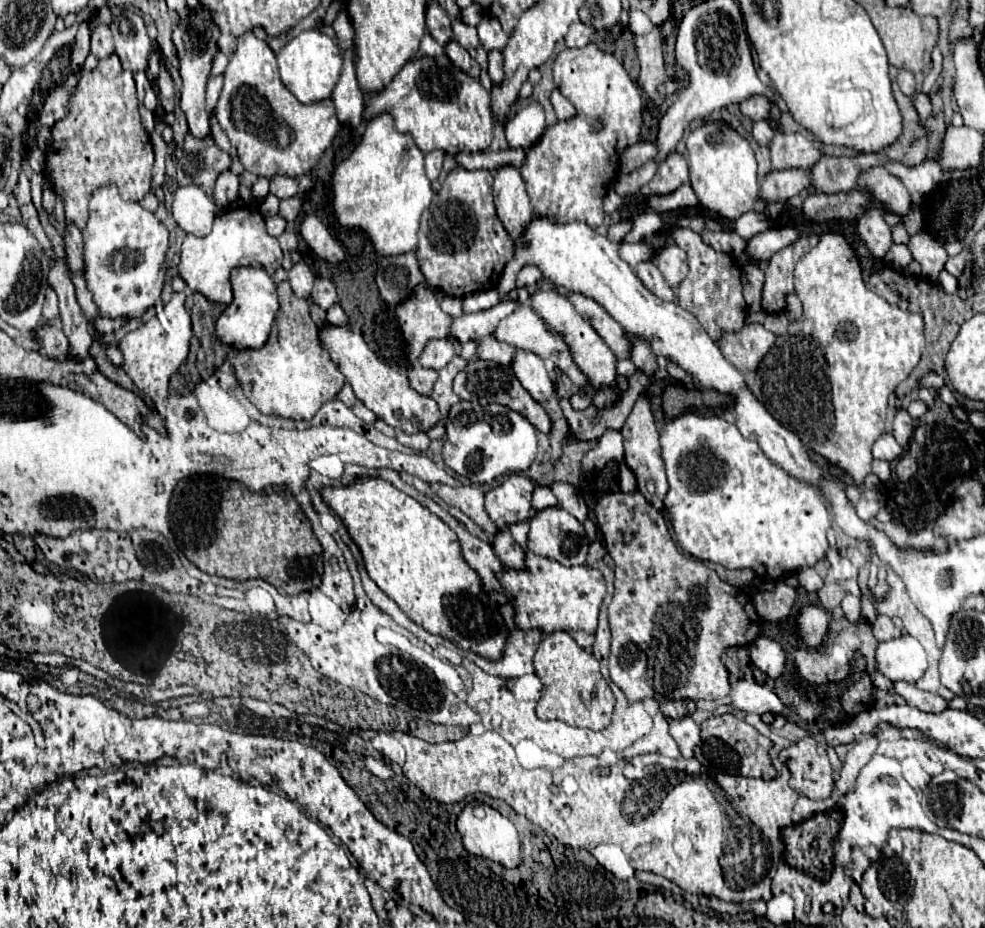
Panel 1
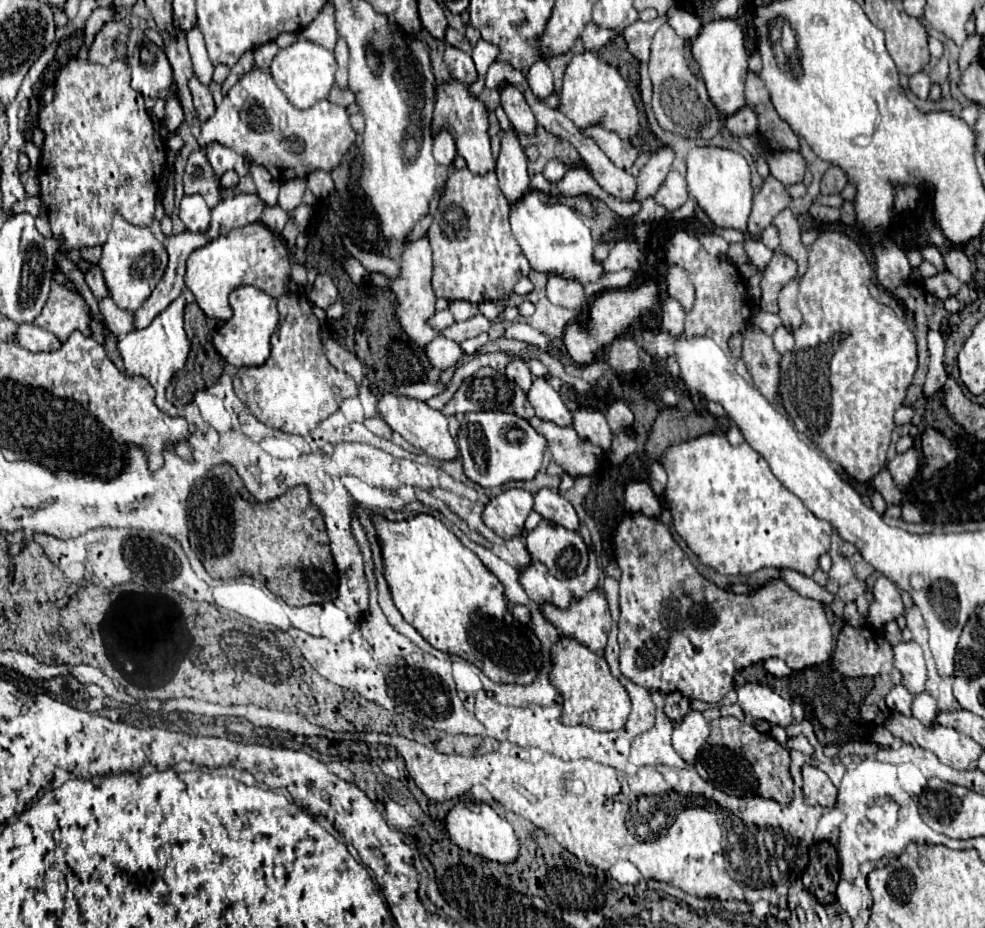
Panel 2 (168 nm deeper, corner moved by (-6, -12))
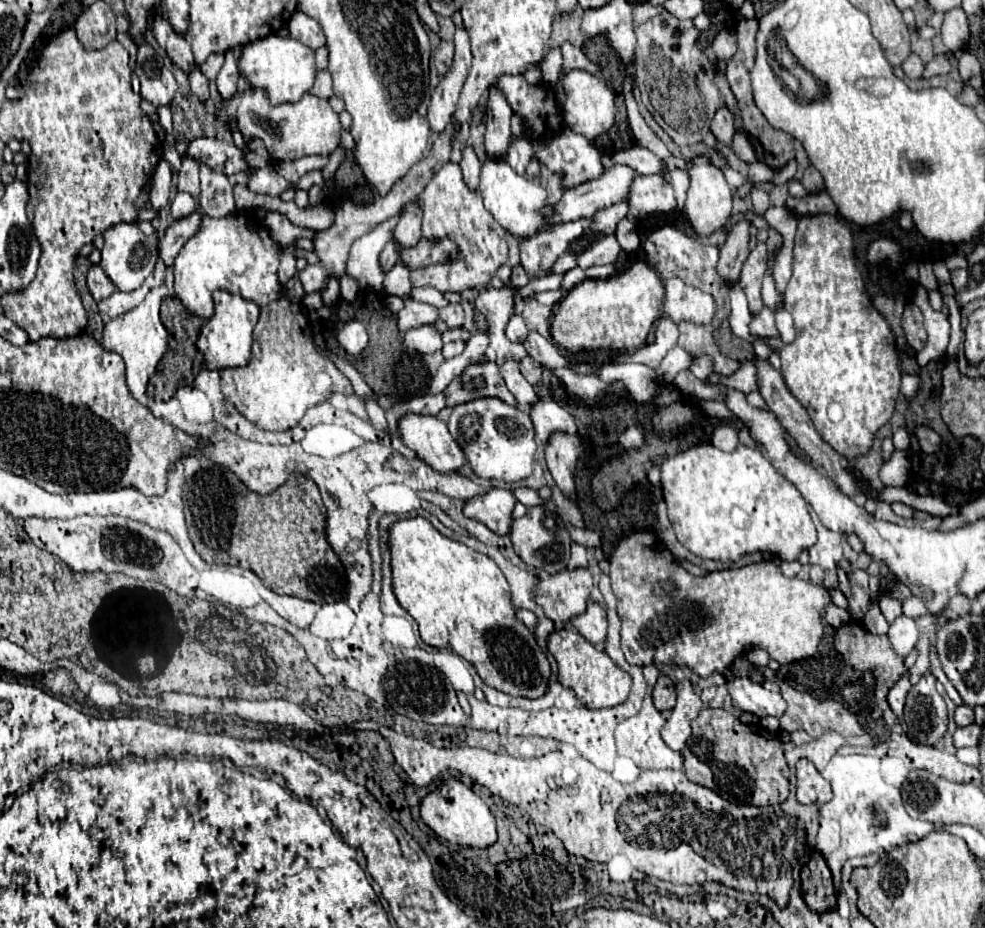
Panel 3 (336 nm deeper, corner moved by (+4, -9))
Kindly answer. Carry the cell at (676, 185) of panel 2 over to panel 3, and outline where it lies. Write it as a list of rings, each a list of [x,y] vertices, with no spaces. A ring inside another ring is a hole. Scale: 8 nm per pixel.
[[[638,175],[630,185],[628,213],[632,217],[644,217],[648,213],[668,213],[676,209],[672,185],[656,175]]]

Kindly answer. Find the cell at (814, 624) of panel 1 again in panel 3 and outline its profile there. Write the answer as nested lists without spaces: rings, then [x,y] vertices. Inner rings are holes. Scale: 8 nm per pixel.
[[[632,533],[626,539],[622,539],[610,559],[610,579],[612,579],[612,591],[618,599],[618,615],[622,619],[622,651],[626,655],[626,659],[632,665],[658,665],[658,663],[668,663],[668,665],[686,665],[692,671],[696,671],[700,677],[708,677],[712,671],[720,671],[724,673],[728,669],[728,665],[742,655],[746,645],[752,647],[760,647],[764,651],[770,653],[770,659],[778,661],[780,665],[786,665],[790,661],[798,661],[798,659],[808,659],[817,653],[818,645],[822,639],[824,627],[822,623],[822,616],[824,607],[828,607],[832,603],[832,595],[828,587],[822,585],[814,585],[810,581],[798,579],[798,577],[784,577],[782,571],[778,569],[778,565],[774,565],[772,561],[760,561],[760,563],[752,563],[752,565],[744,565],[744,567],[736,567],[736,569],[722,569],[722,571],[710,571],[702,577],[696,577],[692,573],[688,573],[676,559],[674,555],[664,547],[664,543],[660,543],[652,533]]]

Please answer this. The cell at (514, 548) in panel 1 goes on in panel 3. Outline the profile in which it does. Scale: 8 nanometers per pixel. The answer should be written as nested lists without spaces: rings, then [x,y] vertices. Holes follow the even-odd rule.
[[[588,569],[562,571],[554,577],[540,579],[534,589],[534,601],[544,609],[546,617],[554,623],[568,623],[584,613],[590,601],[592,577]]]

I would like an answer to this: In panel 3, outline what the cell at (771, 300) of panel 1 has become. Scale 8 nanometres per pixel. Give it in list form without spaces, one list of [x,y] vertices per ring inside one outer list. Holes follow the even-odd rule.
[[[758,243],[750,251],[750,255],[748,255],[748,259],[742,267],[740,279],[738,279],[738,285],[744,289],[748,303],[762,303],[760,289],[762,289],[762,277],[764,277],[764,271],[766,271],[766,263],[768,263],[766,245]]]

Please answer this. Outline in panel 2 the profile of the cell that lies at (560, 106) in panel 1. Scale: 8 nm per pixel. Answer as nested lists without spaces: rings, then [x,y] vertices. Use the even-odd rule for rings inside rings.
[[[586,126],[586,128],[582,128],[582,134],[590,140],[594,140],[600,146],[600,150],[614,162],[614,166],[624,168],[624,170],[632,168],[638,152],[634,150],[634,146],[630,142],[620,140],[614,132],[602,130],[598,126]]]

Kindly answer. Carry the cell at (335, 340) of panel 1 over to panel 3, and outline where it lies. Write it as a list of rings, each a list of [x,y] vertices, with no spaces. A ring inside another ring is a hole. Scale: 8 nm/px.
[[[408,413],[400,419],[400,437],[426,465],[436,473],[454,473],[466,461],[462,447],[454,441],[444,421],[438,417],[424,417]]]

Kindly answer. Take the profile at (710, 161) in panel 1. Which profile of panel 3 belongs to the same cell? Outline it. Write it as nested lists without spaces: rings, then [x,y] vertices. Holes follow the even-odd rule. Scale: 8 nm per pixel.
[[[696,157],[688,165],[688,173],[690,173],[690,189],[688,189],[684,211],[688,215],[690,225],[698,233],[698,237],[704,239],[712,235],[714,231],[718,231],[728,221],[730,211],[732,211],[732,189],[728,187],[722,171],[714,167],[706,157]]]

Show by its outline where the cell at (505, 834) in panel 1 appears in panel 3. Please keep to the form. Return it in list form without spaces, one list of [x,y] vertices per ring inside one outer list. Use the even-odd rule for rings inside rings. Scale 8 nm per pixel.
[[[458,779],[438,783],[438,787],[422,799],[420,817],[436,835],[448,839],[450,843],[468,847],[488,847],[496,841],[496,819],[490,813],[488,805]]]

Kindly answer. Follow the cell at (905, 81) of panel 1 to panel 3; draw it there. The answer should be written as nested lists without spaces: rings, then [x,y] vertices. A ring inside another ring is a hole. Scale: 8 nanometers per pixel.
[[[910,53],[910,57],[902,63],[902,69],[904,69],[904,73],[906,73],[910,79],[918,79],[918,77],[922,77],[924,63],[922,63],[922,59],[920,59],[916,53]]]

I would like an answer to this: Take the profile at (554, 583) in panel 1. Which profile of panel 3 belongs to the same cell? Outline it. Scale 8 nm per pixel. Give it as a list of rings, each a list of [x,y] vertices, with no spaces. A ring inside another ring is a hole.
[[[590,603],[584,615],[578,615],[572,619],[572,625],[592,643],[592,645],[602,645],[606,641],[608,633],[608,619],[604,607],[598,603]]]

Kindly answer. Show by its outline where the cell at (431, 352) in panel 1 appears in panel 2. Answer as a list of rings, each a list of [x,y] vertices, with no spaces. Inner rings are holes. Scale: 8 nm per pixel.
[[[444,336],[434,338],[434,340],[426,346],[426,356],[428,356],[430,364],[432,364],[436,370],[452,368],[452,366],[456,366],[458,362],[464,360],[462,348],[460,348],[454,340],[448,340],[448,338],[444,338]]]

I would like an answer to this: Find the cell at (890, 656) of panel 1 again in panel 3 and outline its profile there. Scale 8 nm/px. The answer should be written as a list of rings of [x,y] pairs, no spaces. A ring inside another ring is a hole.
[[[900,615],[892,625],[890,625],[890,631],[888,631],[888,639],[892,643],[892,649],[900,655],[900,657],[906,657],[918,643],[918,627],[914,623],[914,619],[906,617],[906,615]]]

